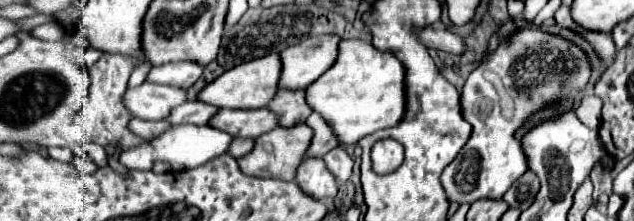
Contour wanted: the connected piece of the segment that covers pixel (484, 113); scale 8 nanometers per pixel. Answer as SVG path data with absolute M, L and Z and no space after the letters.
M517 29L499 41L497 49L469 75L463 93L463 117L473 125L473 133L461 153L441 175L449 201L473 203L475 199L501 199L505 191L529 167L515 133L537 111L573 99L585 89L591 77L589 57L575 43L543 33L541 29Z

